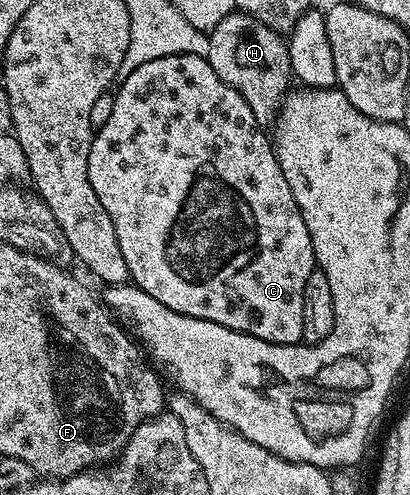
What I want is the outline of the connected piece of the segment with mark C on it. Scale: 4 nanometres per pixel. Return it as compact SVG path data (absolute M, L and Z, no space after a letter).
M169 55L141 63L137 71L122 78L118 86L119 94L111 105L111 114L103 121L103 126L94 130L89 151L89 183L101 199L101 207L109 211L113 219L113 231L117 231L117 243L121 243L121 255L125 255L125 267L129 267L129 278L135 286L157 299L174 313L189 315L193 319L205 319L221 327L229 327L238 333L253 335L278 345L298 345L303 341L303 292L305 279L315 270L315 252L305 219L289 191L289 183L275 157L272 138L265 134L264 126L253 119L249 103L229 83L225 83L213 71L206 57L189 55Z

